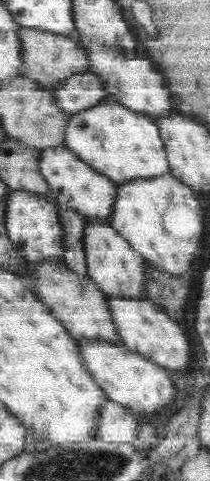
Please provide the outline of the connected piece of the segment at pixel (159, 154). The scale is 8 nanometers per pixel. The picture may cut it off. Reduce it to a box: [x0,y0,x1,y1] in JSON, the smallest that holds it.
[66,103,171,185]

